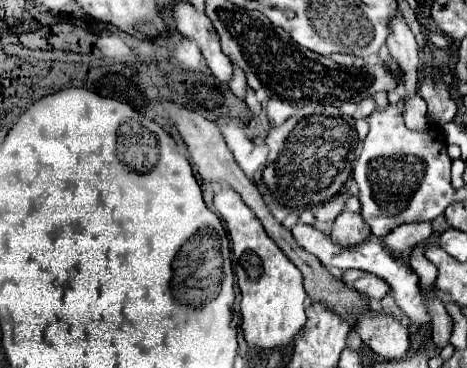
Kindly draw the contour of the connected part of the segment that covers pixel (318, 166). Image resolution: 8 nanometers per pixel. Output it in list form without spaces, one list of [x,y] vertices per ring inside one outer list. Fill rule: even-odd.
[[[307,105],[297,109],[283,125],[273,127],[265,139],[269,147],[263,183],[279,205],[289,209],[307,209],[329,201],[341,193],[353,171],[353,155],[357,149],[357,131],[353,117],[343,115],[333,105]],[[329,155],[329,167],[327,167]]]

